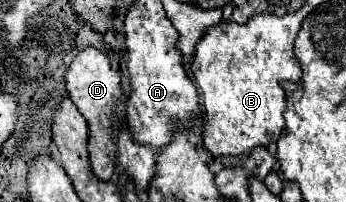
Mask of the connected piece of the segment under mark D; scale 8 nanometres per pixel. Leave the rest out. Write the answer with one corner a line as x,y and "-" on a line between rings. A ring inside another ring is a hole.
86,47
76,55
76,59
70,63
70,67
64,73
64,83
68,89
70,99
76,103
84,119
88,121
88,157
92,165
92,173
102,179
102,181
112,181
114,169
116,169
116,143
112,139
112,113
114,105
122,97
120,89
120,75
110,67
108,57
96,49
96,47

